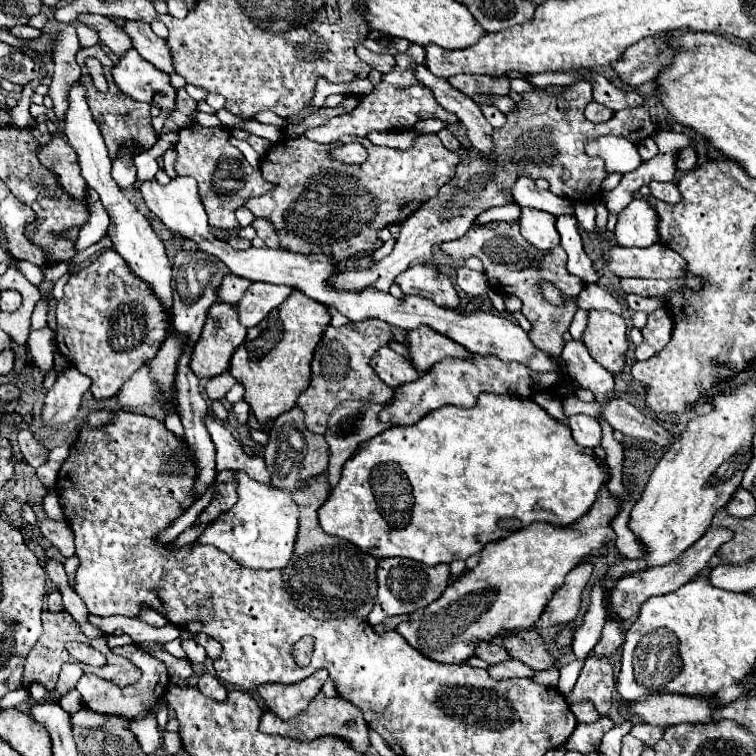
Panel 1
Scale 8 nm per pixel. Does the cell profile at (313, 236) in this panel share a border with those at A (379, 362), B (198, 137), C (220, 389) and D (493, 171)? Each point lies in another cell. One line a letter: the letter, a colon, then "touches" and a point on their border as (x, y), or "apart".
A: apart
B: touches (265, 192)
C: apart
D: touches (440, 187)

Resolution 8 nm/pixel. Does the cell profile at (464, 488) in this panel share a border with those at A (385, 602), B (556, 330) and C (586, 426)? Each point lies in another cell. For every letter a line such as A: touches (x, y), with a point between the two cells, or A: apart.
A: touches (415, 559)
B: apart
C: touches (575, 440)

